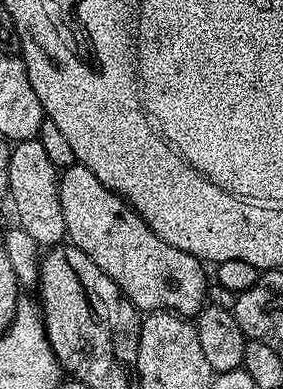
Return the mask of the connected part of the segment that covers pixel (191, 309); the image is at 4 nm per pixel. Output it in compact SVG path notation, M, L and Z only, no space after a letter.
M78 162L70 168L62 169L59 178L61 194L61 210L65 214L66 239L80 248L113 282L123 291L130 304L140 313L174 312L184 318L198 317L208 303L209 276L203 273L204 261L193 254L185 254L185 250L177 250L177 246L169 246L140 218L134 208L126 200L110 192L102 182L84 164Z

